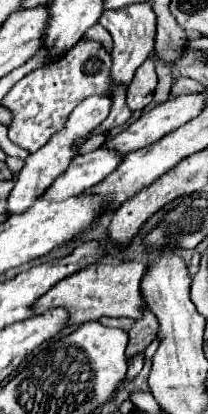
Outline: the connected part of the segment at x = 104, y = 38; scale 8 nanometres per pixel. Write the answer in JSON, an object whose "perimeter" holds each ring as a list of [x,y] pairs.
{"perimeter":[[[96,23],[89,28],[83,36],[83,39],[90,39],[101,43],[109,53],[113,47],[113,40],[110,33],[108,33],[108,31],[106,31],[106,29],[104,29],[104,27],[102,27],[99,23]]]}

